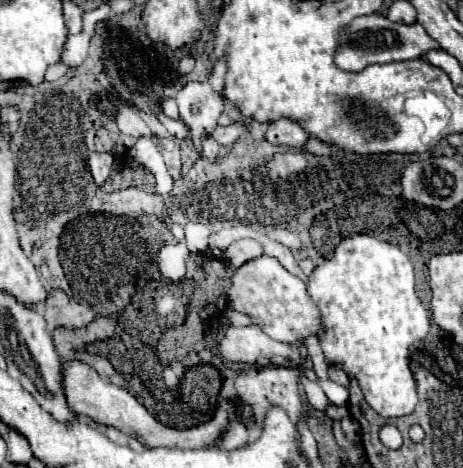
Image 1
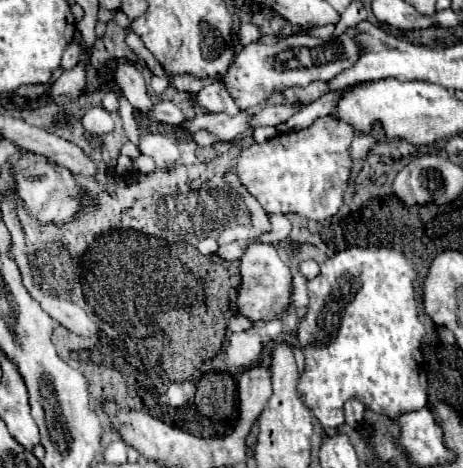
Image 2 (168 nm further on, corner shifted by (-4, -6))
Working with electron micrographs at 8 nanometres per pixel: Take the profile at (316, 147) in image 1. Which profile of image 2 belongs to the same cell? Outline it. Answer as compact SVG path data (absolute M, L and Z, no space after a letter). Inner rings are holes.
M375 125L375 129L373 129L371 135L357 135L357 137L353 139L351 147L349 147L349 155L351 155L353 159L361 159L361 157L365 157L367 151L369 151L369 147L375 145L379 137L383 137L383 131L381 131L379 125Z

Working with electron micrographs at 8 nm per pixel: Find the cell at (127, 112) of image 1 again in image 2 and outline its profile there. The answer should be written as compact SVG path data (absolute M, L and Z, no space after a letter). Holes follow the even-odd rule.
M151 131L141 133L139 151L143 155L151 157L159 169L167 169L169 165L173 165L179 159L177 143L161 133L151 133Z

